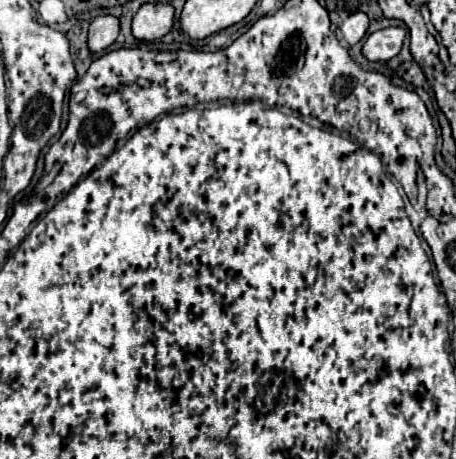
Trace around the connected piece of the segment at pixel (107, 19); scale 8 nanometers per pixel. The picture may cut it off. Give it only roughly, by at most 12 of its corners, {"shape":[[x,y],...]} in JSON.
{"shape":[[114,16],[90,22],[88,48],[100,52],[114,44],[120,26]]}

